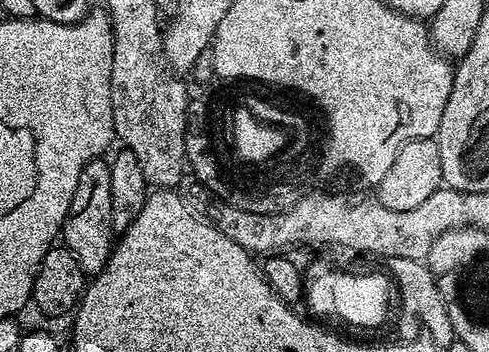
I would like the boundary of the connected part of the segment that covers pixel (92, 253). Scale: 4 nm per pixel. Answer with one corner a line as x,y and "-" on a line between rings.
93,158
84,168
84,172
80,172
76,192
72,192
72,200
68,204
66,219
62,221
60,242
72,252
72,256
76,256
76,264
80,264
83,274
93,276
99,274
108,264
115,241
116,231
112,228
110,164
109,161
102,158

